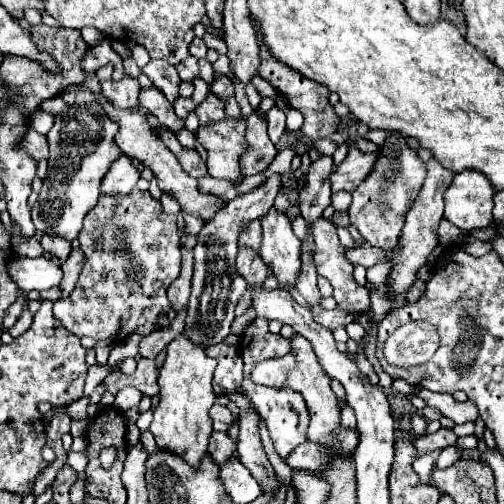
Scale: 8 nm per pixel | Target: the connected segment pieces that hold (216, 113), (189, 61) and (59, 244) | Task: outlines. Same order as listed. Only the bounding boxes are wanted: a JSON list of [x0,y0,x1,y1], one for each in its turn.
[[196,92,224,124],[176,56,198,82],[42,236,72,262]]

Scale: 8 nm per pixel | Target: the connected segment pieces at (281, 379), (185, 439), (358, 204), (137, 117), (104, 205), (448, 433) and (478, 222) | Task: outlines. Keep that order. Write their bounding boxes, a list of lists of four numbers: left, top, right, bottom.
[[252,334,340,448],[150,334,216,468],[348,132,424,250],[60,86,222,222],[54,188,180,340],[414,428,458,453],[444,170,494,230]]

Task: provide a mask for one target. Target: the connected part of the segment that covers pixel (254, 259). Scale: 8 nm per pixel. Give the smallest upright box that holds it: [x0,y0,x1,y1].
[236,246,270,284]

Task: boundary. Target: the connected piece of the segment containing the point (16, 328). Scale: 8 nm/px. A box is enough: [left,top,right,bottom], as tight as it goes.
[10,300,32,338]

